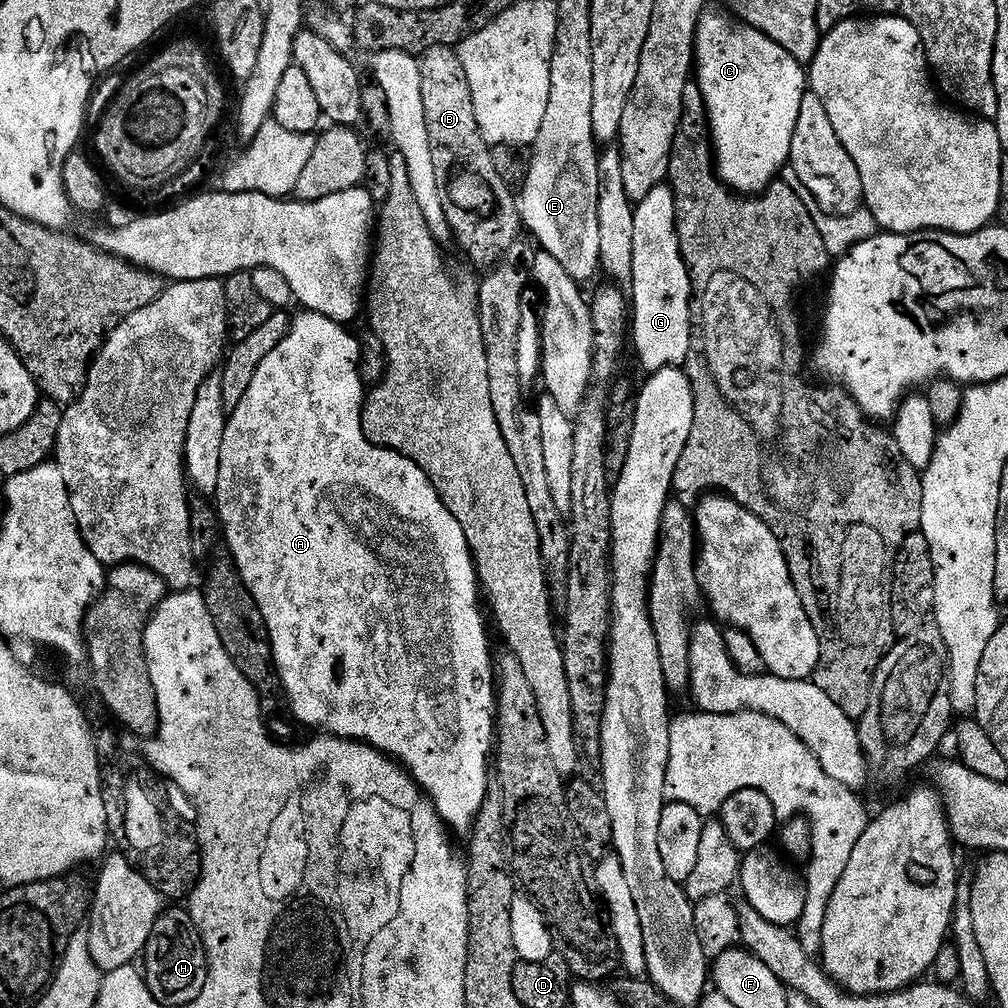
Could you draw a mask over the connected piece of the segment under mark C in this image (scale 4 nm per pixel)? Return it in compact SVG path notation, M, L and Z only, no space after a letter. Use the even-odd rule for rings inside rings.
M723 7L705 8L696 31L694 83L702 90L708 111L710 139L714 163L721 180L734 192L759 194L781 175L781 169L791 161L794 126L798 126L798 110L809 87L805 65L786 54L778 42L745 24Z

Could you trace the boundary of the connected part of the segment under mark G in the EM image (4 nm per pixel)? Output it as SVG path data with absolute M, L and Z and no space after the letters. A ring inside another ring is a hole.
M661 186L650 190L646 198L635 205L634 214L634 266L632 267L632 283L630 285L630 344L636 347L636 356L640 364L645 368L645 373L660 372L663 368L678 368L688 363L690 354L690 342L692 341L692 283L686 262L680 253L680 243L676 233L676 195L672 193L671 187Z

